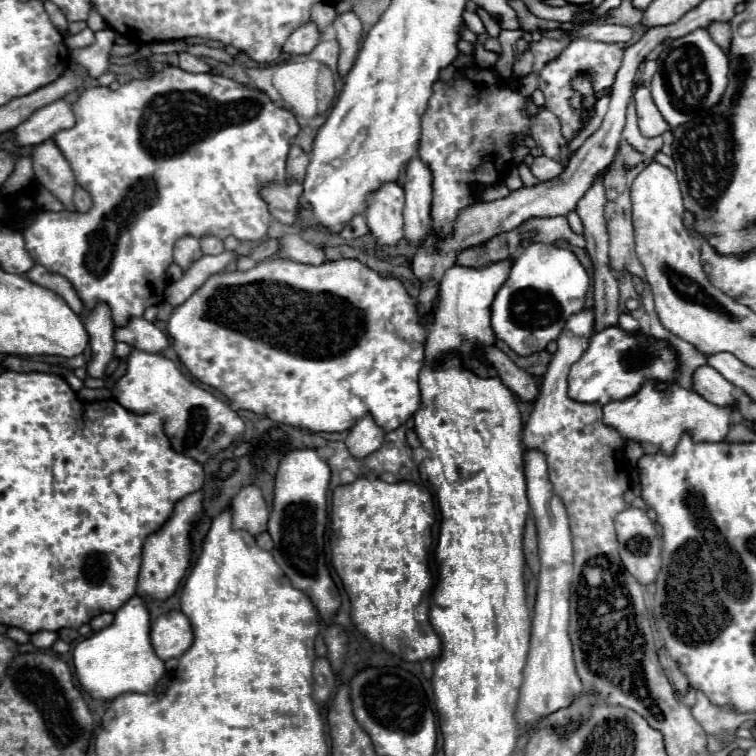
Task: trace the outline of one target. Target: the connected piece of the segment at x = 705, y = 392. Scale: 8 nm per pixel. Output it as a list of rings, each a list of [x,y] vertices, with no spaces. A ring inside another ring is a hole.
[[[707,364],[699,366],[693,374],[693,390],[713,404],[719,404],[719,406],[733,404],[733,396],[731,396],[733,388],[735,386],[731,382],[721,378],[721,374],[717,374],[717,370],[713,370]]]

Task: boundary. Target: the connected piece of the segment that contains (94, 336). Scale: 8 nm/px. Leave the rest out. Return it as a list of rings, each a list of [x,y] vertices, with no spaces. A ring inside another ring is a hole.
[[[97,304],[91,312],[87,312],[85,330],[89,334],[89,348],[91,348],[91,360],[87,364],[87,376],[101,378],[105,374],[105,368],[109,360],[113,358],[113,320],[107,304]]]

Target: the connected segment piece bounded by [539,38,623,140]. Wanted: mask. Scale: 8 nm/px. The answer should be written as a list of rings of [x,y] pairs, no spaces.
[[[573,38],[569,42],[569,46],[555,58],[555,62],[549,62],[541,70],[539,88],[545,94],[545,108],[551,110],[559,118],[561,132],[567,140],[573,140],[581,132],[581,128],[585,126],[585,122],[581,118],[581,114],[585,110],[585,102],[583,102],[581,94],[577,94],[577,90],[571,90],[573,78],[577,78],[581,74],[589,74],[593,78],[593,96],[599,100],[605,94],[611,94],[611,86],[615,82],[615,74],[621,66],[621,60],[623,60],[623,46],[621,44]]]

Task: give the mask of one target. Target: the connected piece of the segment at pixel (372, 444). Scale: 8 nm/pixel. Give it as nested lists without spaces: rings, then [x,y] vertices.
[[[371,414],[363,416],[351,430],[349,430],[349,436],[345,438],[345,444],[349,448],[349,452],[355,456],[355,458],[365,458],[369,456],[371,452],[375,452],[377,448],[381,448],[383,440],[385,440],[385,430],[381,430]]]

